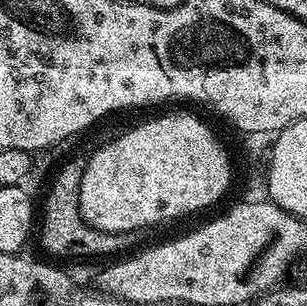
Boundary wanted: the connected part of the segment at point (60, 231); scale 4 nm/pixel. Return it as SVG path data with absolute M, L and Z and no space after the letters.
M83 155L81 157L71 157L63 166L61 165L54 170L53 176L46 186L46 188L48 187L47 198L43 201L43 209L41 205L41 221L43 217L43 226L40 229L38 226L37 237L39 233L39 245L48 253L44 254L51 259L59 259L55 257L107 257L106 259L115 259L120 255L130 254L140 244L140 242L138 243L140 237L138 232L106 233L83 222L83 216L79 210L79 188L81 187L81 175L87 166L87 157Z

